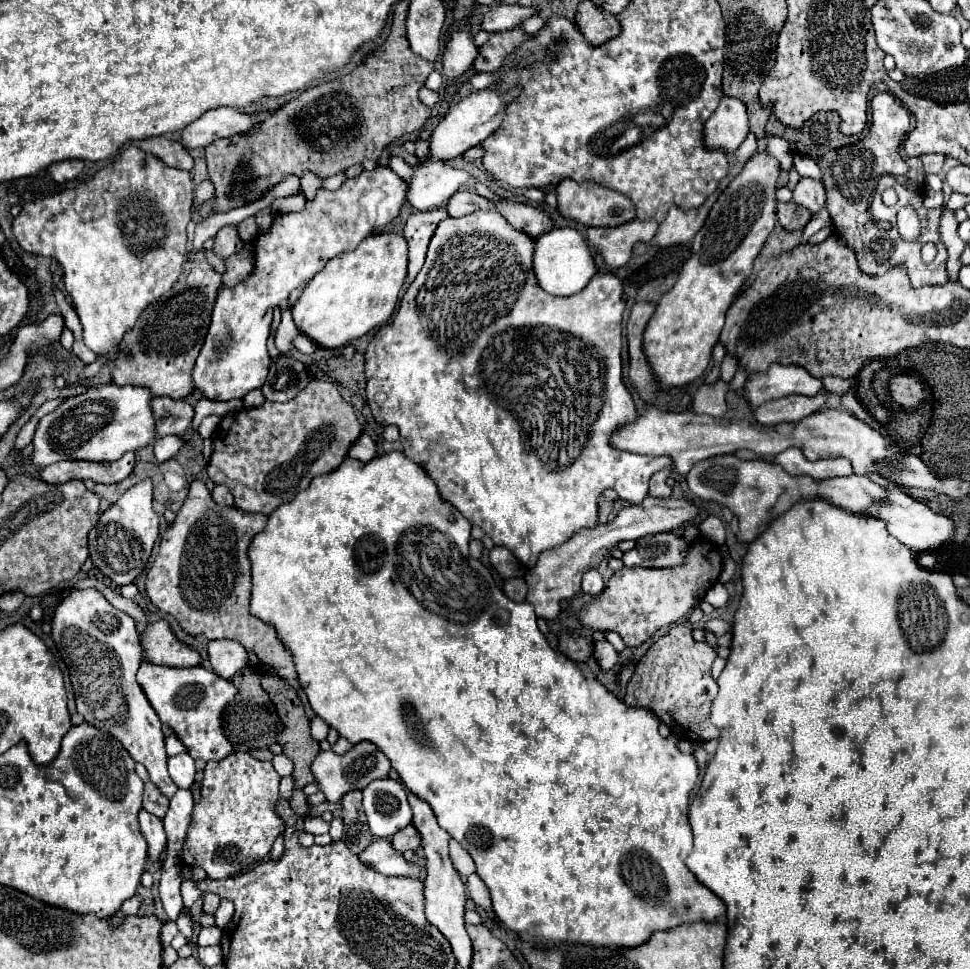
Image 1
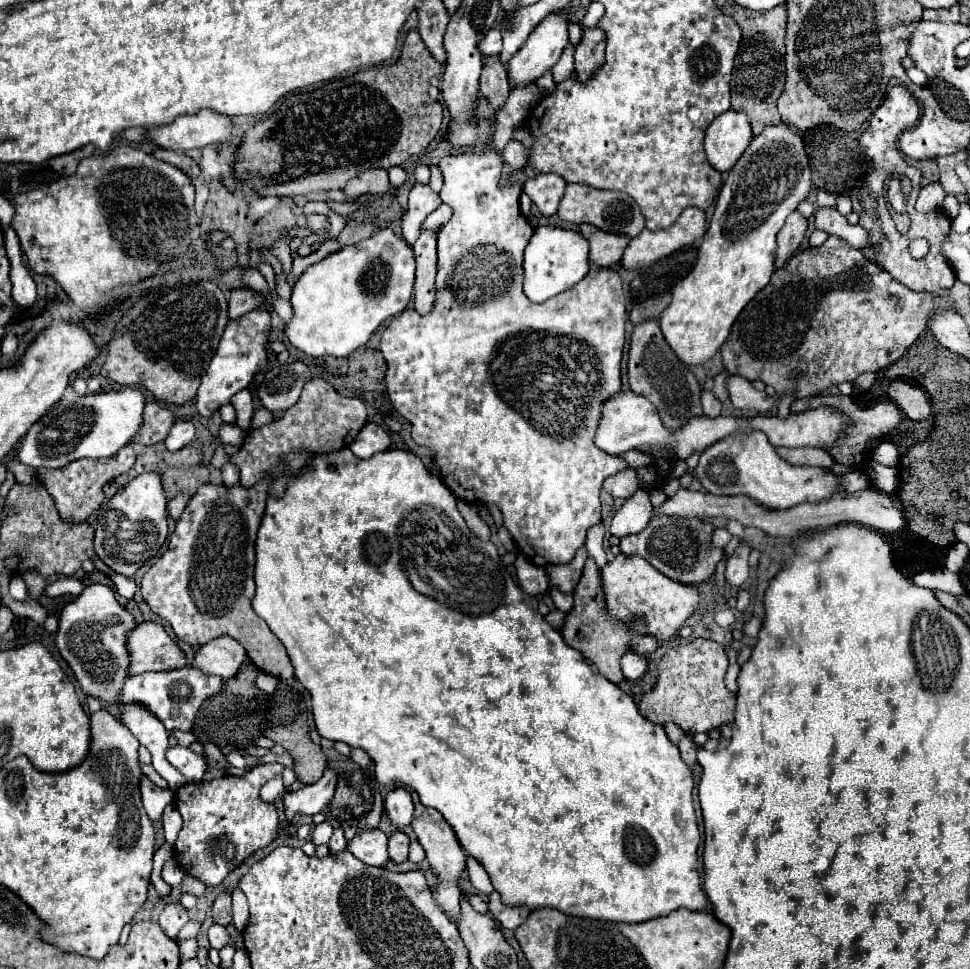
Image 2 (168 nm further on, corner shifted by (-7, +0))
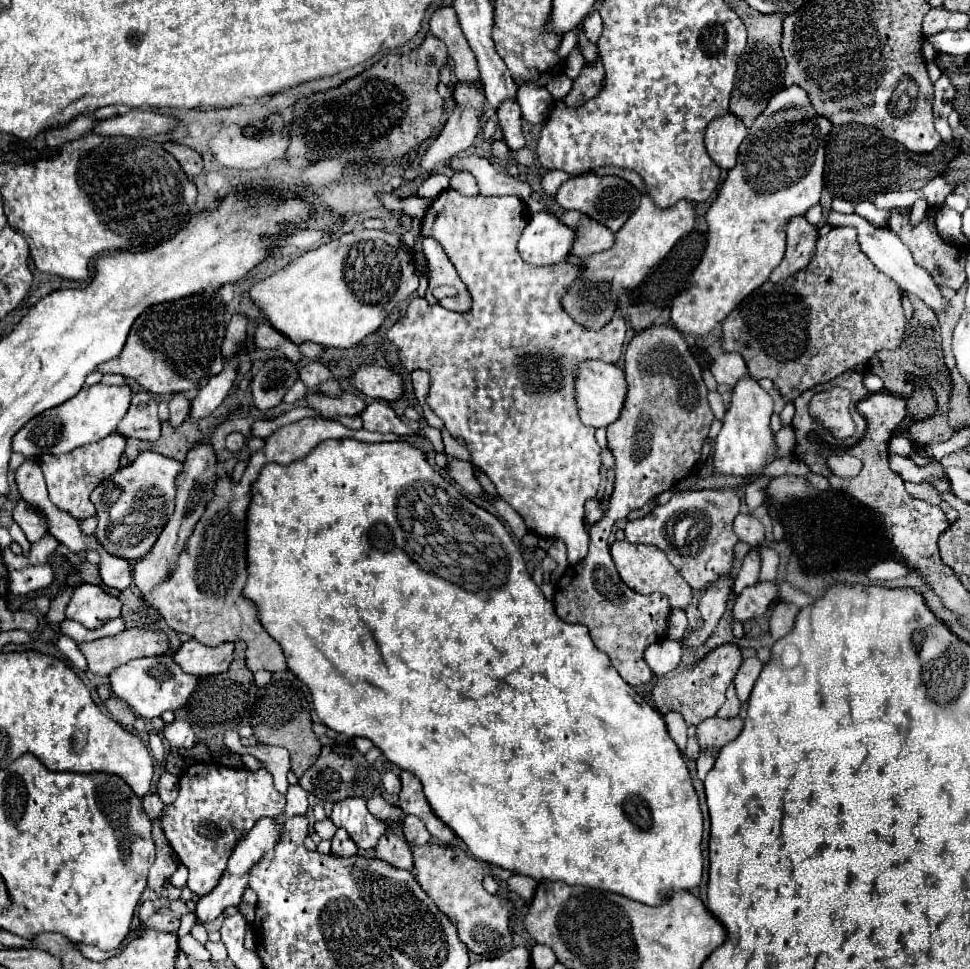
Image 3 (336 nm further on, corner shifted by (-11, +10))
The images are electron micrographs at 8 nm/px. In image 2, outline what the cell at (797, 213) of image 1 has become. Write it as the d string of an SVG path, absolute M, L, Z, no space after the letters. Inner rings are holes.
M794 211L784 227L780 229L778 233L778 251L776 251L776 269L782 269L790 257L798 251L798 247L802 245L804 241L804 235L806 235L806 229L808 229L808 221L798 213Z

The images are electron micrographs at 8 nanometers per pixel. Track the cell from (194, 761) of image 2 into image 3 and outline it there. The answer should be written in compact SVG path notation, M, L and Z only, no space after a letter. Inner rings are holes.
M174 721L174 723L166 725L164 737L172 749L190 749L196 743L192 727L184 721Z

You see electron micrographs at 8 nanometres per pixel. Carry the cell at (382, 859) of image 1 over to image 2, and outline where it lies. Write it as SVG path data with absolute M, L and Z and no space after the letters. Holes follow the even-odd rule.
M362 829L348 841L348 851L366 865L382 867L388 863L388 837L380 829Z

